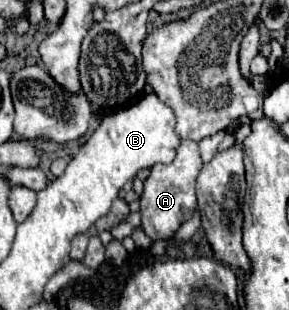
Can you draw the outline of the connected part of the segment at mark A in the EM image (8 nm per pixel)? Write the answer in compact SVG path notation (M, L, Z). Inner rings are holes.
M181 141L177 157L169 165L153 165L151 175L145 181L145 191L141 195L141 215L143 215L143 229L151 239L169 239L177 233L181 223L191 219L193 211L197 209L197 195L195 195L195 179L201 171L203 163L199 157L199 145L195 141Z

